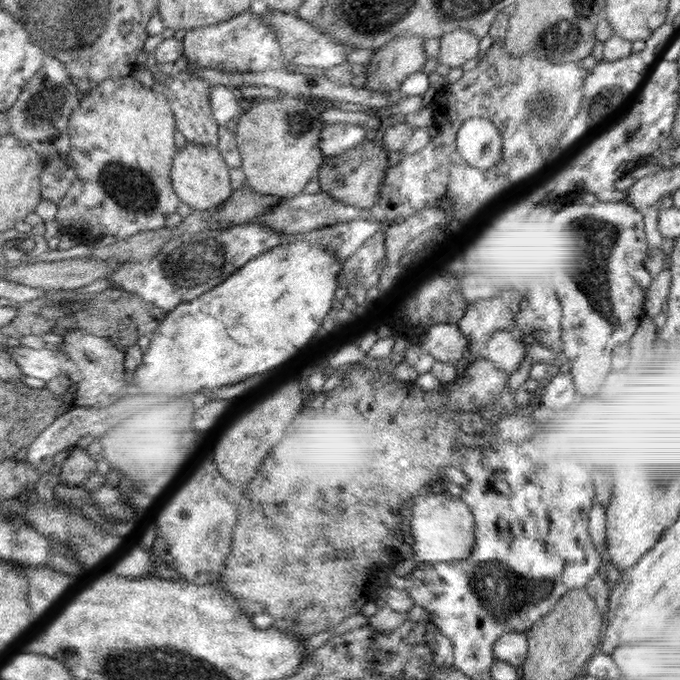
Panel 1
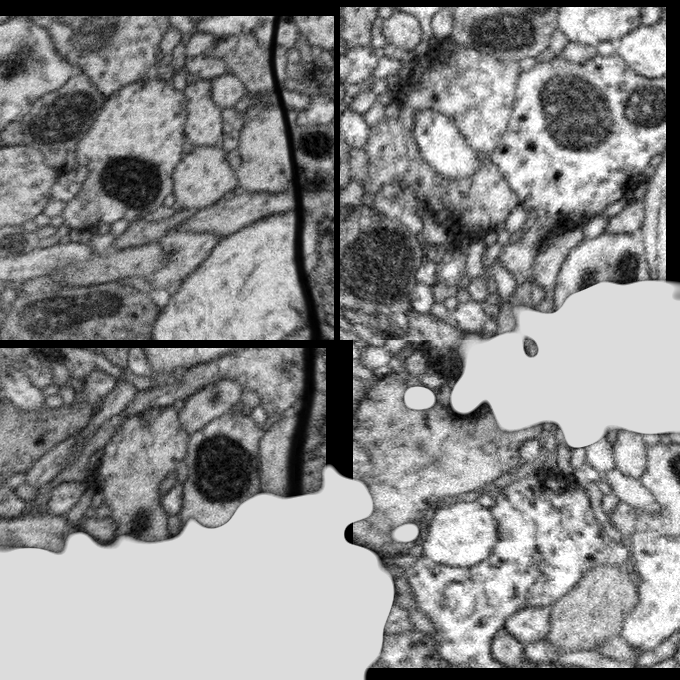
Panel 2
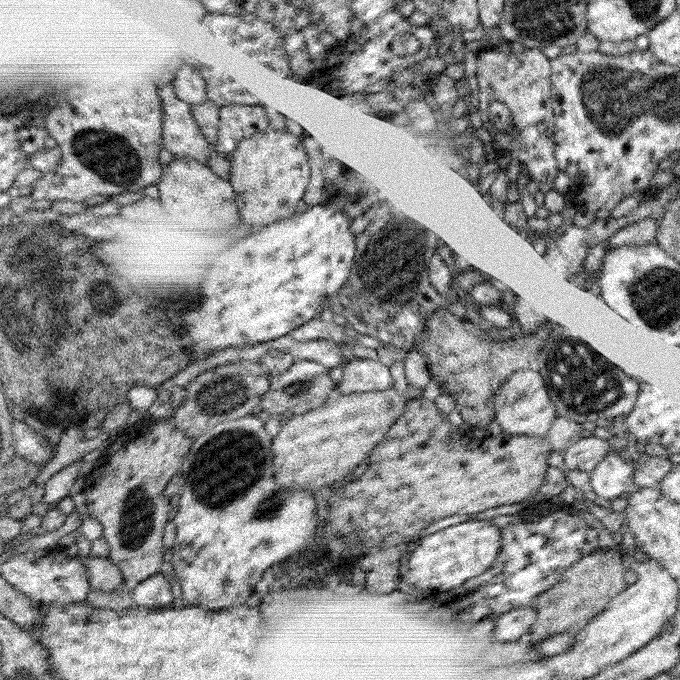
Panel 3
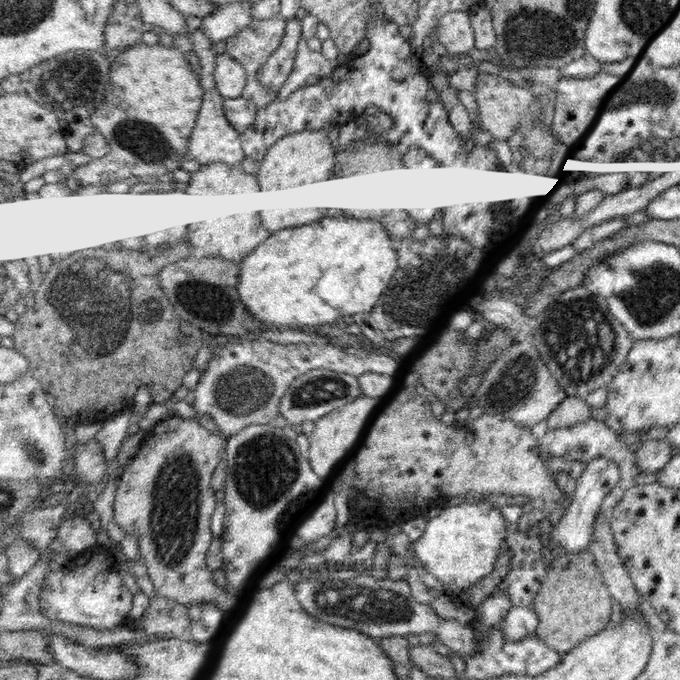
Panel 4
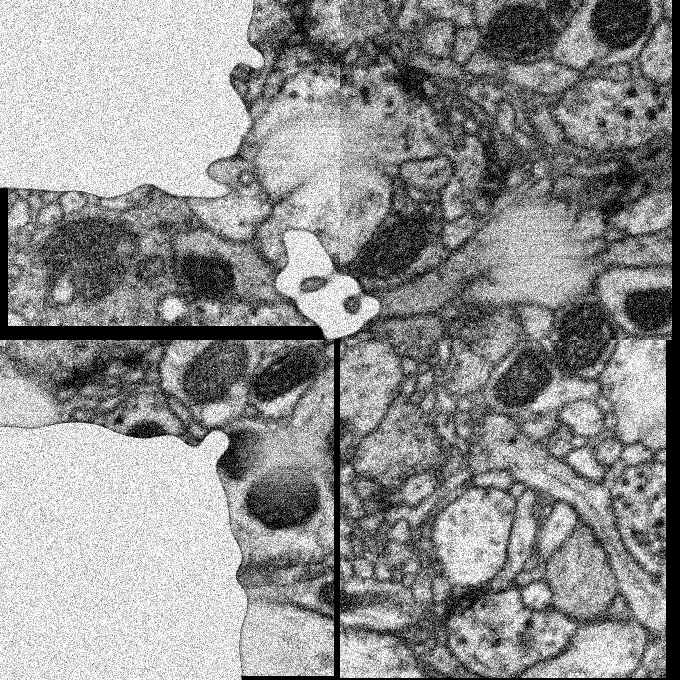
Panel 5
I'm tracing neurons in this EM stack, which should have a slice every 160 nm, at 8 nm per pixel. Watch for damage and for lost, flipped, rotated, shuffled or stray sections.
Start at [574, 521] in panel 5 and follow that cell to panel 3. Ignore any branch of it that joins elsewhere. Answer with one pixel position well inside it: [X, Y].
[612, 477]

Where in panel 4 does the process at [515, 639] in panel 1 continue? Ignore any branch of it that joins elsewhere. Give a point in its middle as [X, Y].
[522, 623]

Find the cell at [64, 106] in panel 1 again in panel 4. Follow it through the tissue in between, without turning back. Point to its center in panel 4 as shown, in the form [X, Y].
[69, 87]

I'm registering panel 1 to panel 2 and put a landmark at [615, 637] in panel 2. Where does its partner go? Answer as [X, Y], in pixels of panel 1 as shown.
[585, 652]

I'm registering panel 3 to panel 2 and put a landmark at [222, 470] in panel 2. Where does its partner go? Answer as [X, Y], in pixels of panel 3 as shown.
[219, 471]

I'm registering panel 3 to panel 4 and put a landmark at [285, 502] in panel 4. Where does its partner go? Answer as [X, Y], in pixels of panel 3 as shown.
[250, 496]

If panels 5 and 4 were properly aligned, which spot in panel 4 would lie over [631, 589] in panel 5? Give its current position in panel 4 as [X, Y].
[632, 619]

